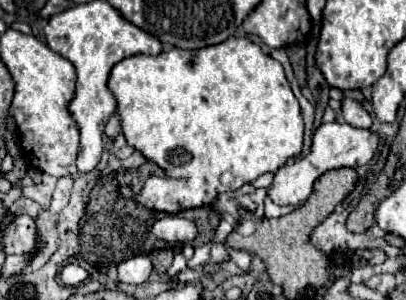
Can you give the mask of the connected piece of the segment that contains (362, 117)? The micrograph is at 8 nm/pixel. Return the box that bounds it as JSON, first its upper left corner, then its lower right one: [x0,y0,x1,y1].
[341,98,371,128]

